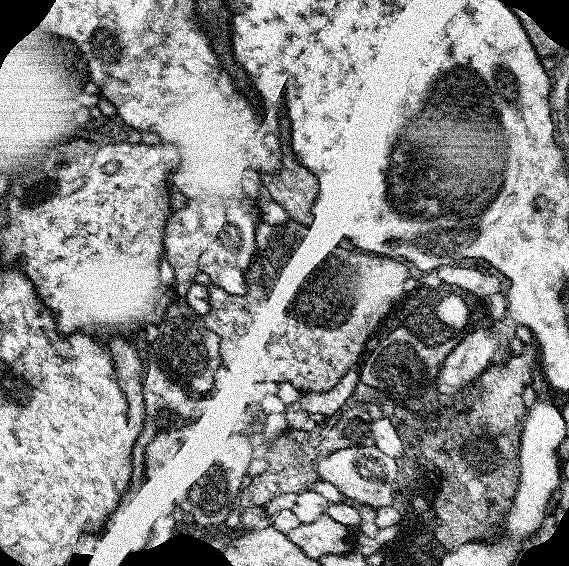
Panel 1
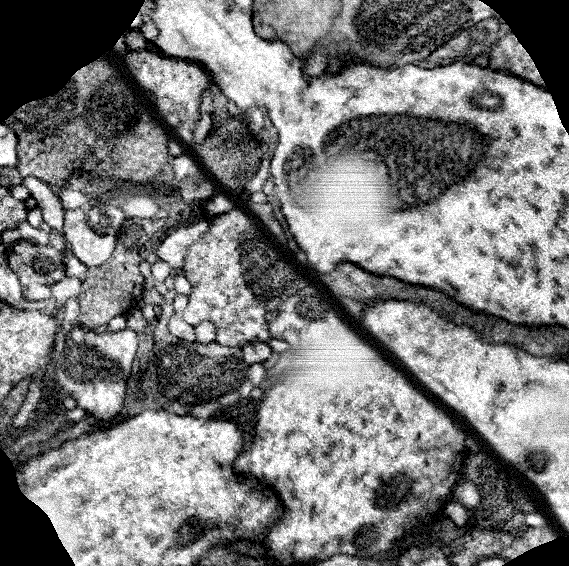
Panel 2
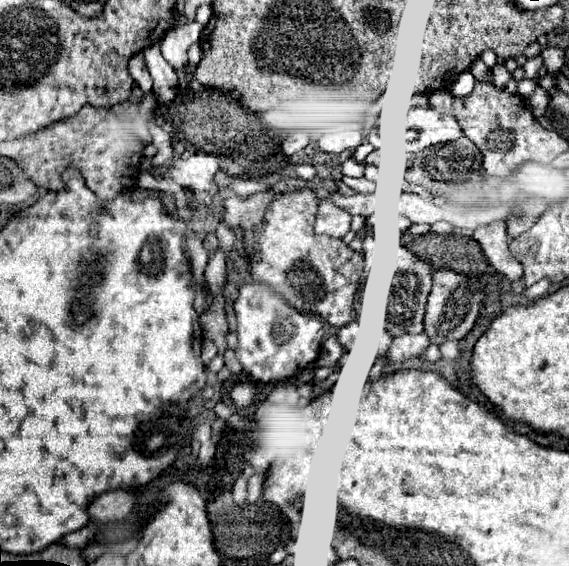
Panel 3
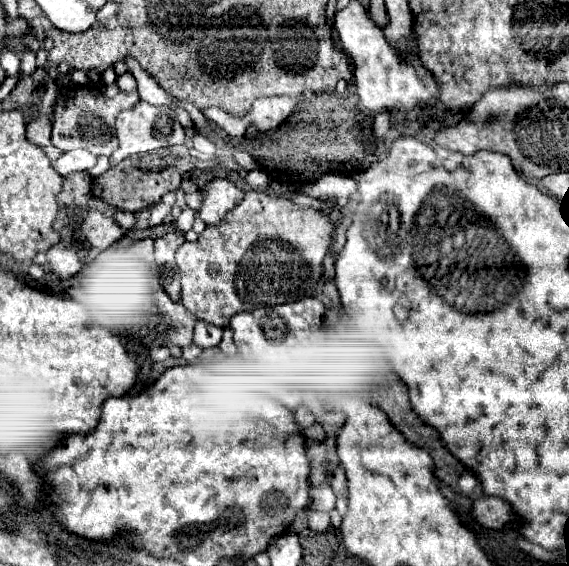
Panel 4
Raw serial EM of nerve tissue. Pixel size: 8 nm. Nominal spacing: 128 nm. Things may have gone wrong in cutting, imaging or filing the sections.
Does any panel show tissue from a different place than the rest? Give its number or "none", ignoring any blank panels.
none

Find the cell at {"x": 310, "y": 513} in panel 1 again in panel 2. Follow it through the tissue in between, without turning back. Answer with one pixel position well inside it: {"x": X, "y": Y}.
{"x": 65, "y": 289}

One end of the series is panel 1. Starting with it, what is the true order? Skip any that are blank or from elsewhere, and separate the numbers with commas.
1, 2, 4, 3

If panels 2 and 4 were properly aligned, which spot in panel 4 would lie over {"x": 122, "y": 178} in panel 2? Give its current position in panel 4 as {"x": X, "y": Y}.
{"x": 201, "y": 105}

